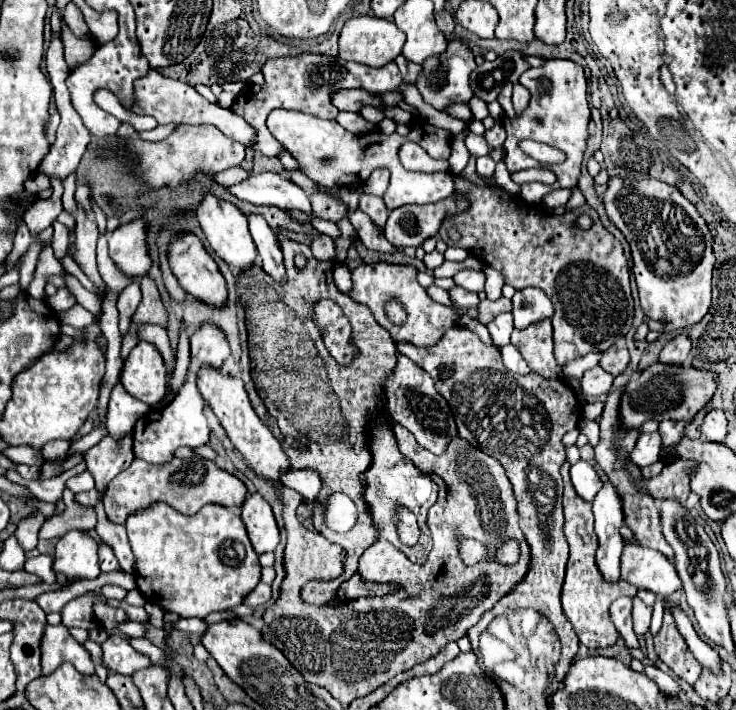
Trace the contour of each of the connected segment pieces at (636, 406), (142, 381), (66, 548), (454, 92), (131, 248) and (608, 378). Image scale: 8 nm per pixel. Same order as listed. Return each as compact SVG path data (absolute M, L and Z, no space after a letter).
M653 363L641 371L637 381L629 381L625 393L621 397L621 417L625 427L641 427L651 417L663 419L677 419L691 423L695 415L713 399L717 391L717 375L707 369L687 367L687 365L667 365L667 363Z
M139 341L135 349L129 353L123 371L121 383L139 401L153 405L165 395L165 365L161 353L155 345L147 341Z
M67 531L57 543L53 571L65 573L67 579L73 581L97 579L101 573L97 561L97 549L99 545L87 533Z
M451 39L447 49L441 55L429 57L423 61L423 71L417 77L417 89L425 103L433 105L435 109L443 109L449 103L467 103L473 97L473 91L469 87L469 75L475 69L475 55L471 47L461 39Z
M139 217L119 225L109 235L109 253L127 277L141 279L153 263L147 247L147 221Z
M599 365L585 371L585 375L581 377L581 389L583 389L585 397L607 395L611 391L611 383L613 383L613 375L605 373Z

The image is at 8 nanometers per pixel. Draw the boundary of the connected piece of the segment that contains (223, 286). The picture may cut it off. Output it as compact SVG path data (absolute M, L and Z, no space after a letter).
M181 233L175 235L175 239L169 243L169 265L173 275L179 279L181 287L193 295L195 299L203 301L209 307L225 307L227 303L227 283L223 279L223 275L217 269L217 263L213 261L213 257L205 251L205 247L201 245L201 241L193 235L193 233Z

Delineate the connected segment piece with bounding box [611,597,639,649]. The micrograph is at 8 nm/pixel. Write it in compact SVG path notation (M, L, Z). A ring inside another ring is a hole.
M619 597L611 605L611 619L617 631L621 633L623 641L627 643L627 647L639 649L639 641L637 641L637 635L633 633L633 623L631 623L631 599L629 597Z

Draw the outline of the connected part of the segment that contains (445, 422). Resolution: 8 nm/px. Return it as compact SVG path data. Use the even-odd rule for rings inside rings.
M401 353L397 355L395 373L387 379L387 409L391 413L391 419L411 431L417 443L433 455L443 455L447 445L459 437L453 413L447 401L437 393L433 379Z

